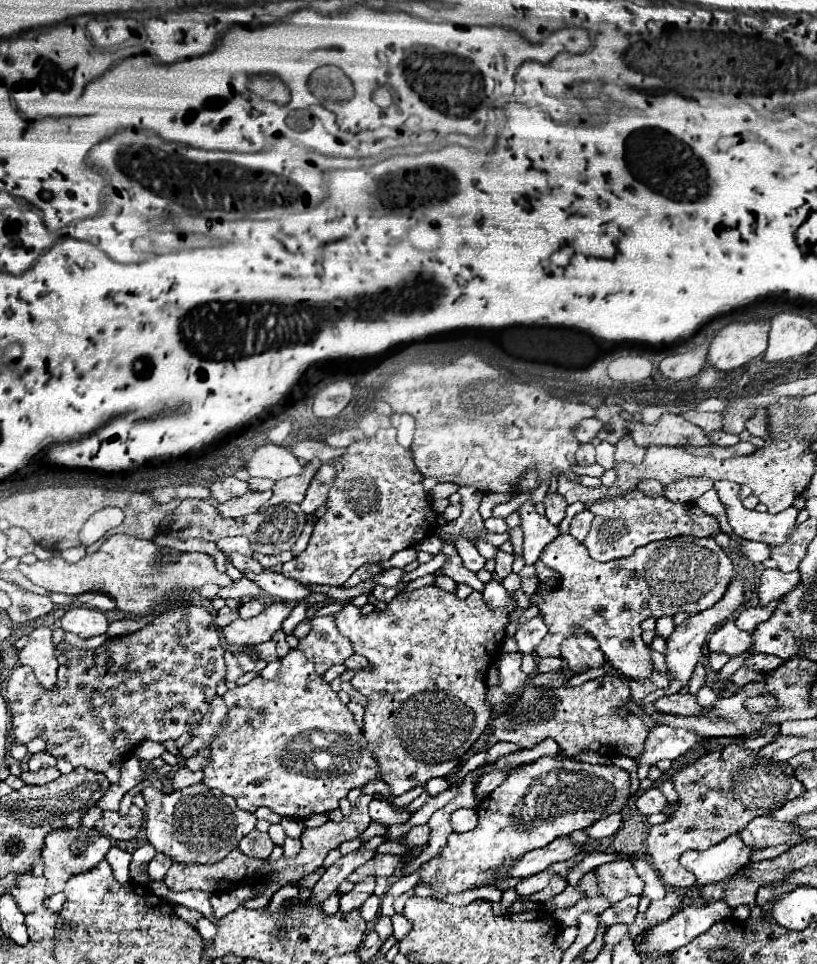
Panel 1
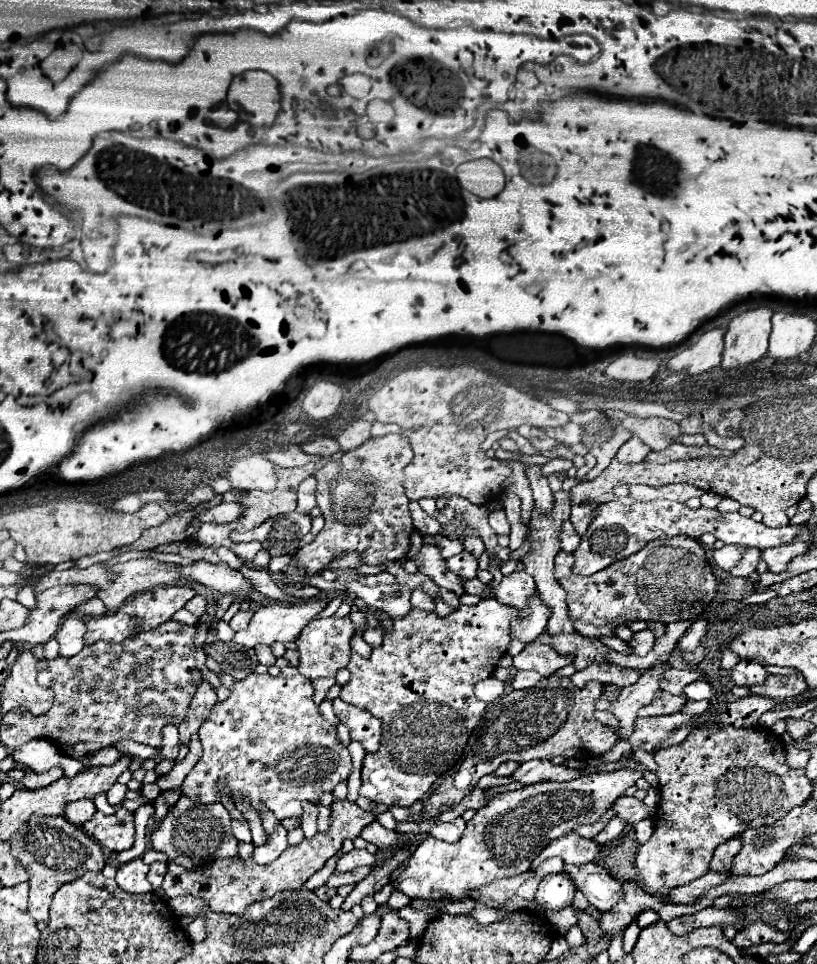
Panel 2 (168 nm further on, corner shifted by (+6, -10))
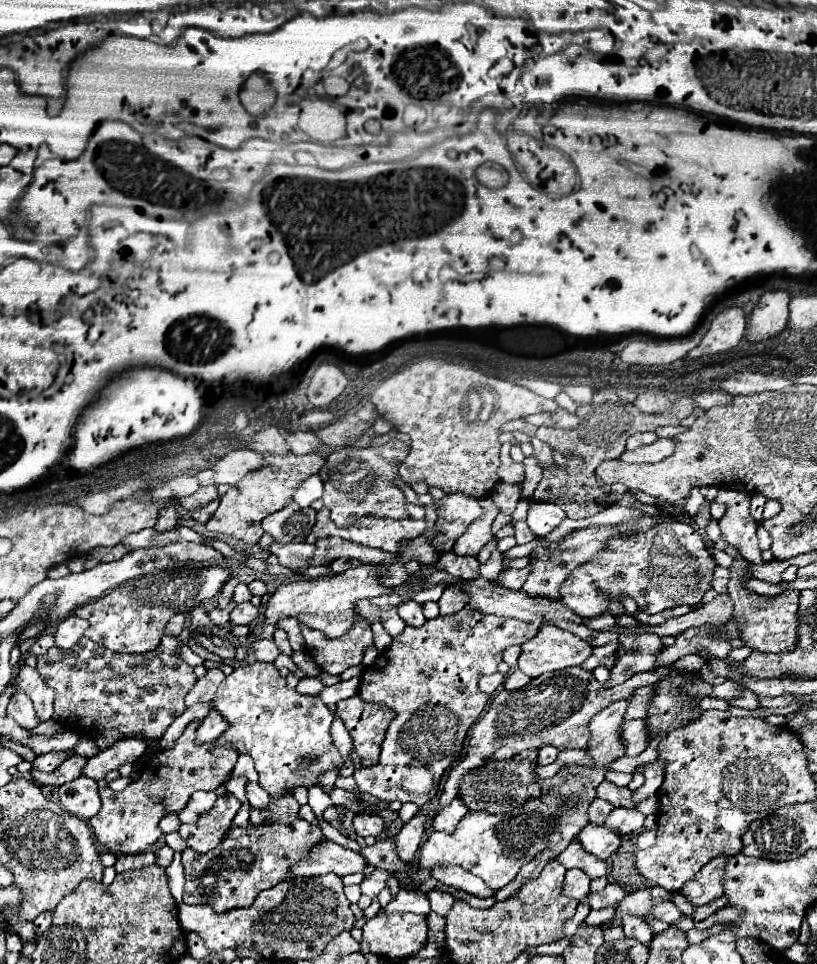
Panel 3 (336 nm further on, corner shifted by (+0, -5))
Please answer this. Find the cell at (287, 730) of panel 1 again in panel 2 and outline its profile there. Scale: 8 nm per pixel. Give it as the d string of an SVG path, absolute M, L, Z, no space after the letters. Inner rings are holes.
M290 665L284 667L278 677L252 673L246 679L236 681L230 689L230 697L212 707L210 717L198 731L204 753L184 779L182 795L200 803L216 803L218 789L226 783L232 791L232 801L244 795L254 807L264 803L278 821L286 817L302 817L302 801L308 799L318 803L320 795L332 791L340 781L346 781L352 769L348 749L338 741L336 727L320 715L318 705L312 701L312 693L314 689L310 679L304 679L304 675Z

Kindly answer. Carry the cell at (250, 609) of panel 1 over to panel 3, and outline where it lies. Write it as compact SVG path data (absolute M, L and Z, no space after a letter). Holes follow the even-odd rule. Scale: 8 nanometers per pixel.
M244 602L240 606L236 606L230 614L230 622L236 626L236 624L242 624L242 626L248 626L254 618L258 616L258 608L254 608L250 602Z

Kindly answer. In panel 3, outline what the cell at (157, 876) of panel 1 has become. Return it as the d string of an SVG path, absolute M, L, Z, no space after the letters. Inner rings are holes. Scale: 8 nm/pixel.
M162 846L156 850L156 864L160 868L168 868L172 864L172 856L174 856L174 850L168 846Z

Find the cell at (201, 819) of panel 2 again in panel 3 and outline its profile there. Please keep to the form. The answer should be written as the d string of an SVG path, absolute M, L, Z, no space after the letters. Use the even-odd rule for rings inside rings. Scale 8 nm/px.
M220 796L210 812L202 814L194 824L180 824L178 832L194 852L210 852L232 828L232 820L240 806L242 804L236 800L236 796Z

